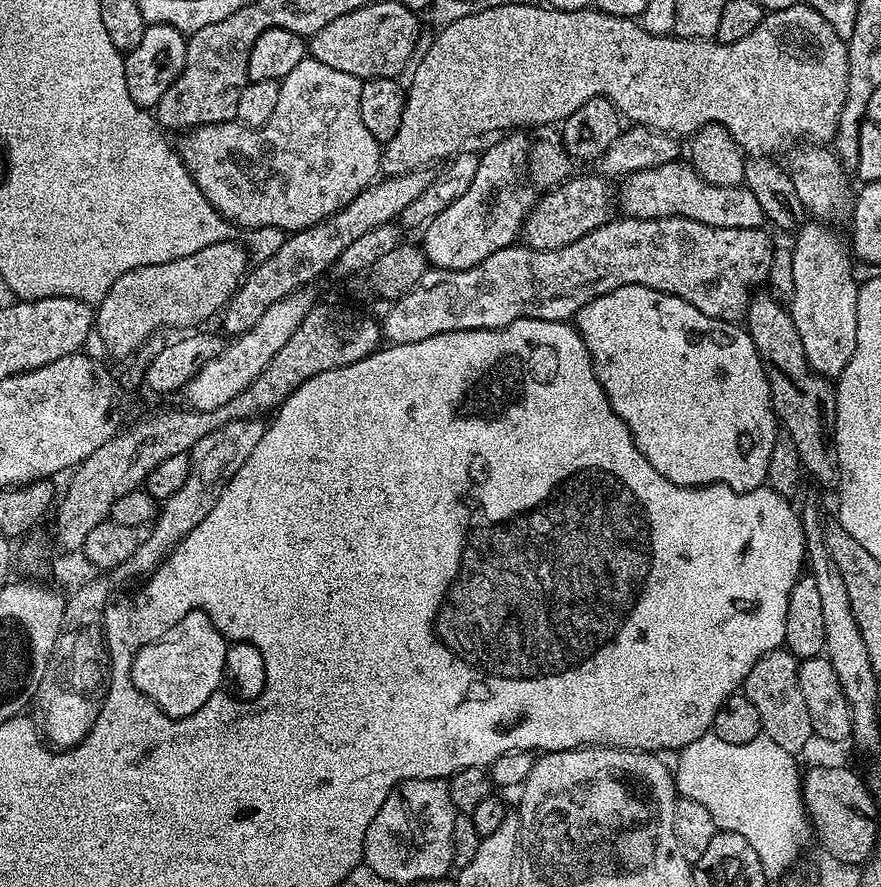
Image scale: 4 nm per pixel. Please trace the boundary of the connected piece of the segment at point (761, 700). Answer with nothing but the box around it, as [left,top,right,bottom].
[742,650,814,754]

